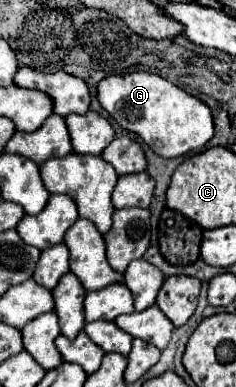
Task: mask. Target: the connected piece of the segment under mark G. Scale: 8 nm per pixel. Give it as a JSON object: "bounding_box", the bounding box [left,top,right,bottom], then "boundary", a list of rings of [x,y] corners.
{"bounding_box":[98,73,214,159],"boundary":[[[154,73],[104,77],[98,83],[98,101],[122,129],[142,137],[164,159],[198,153],[214,137],[214,121],[208,105]]]}

